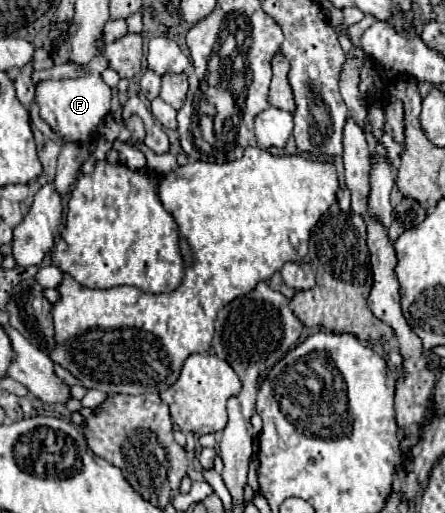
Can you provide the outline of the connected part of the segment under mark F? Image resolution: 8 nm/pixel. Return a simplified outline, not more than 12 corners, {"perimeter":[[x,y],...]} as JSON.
{"perimeter":[[104,51],[76,79],[36,87],[40,117],[66,141],[90,143],[110,111]]}

